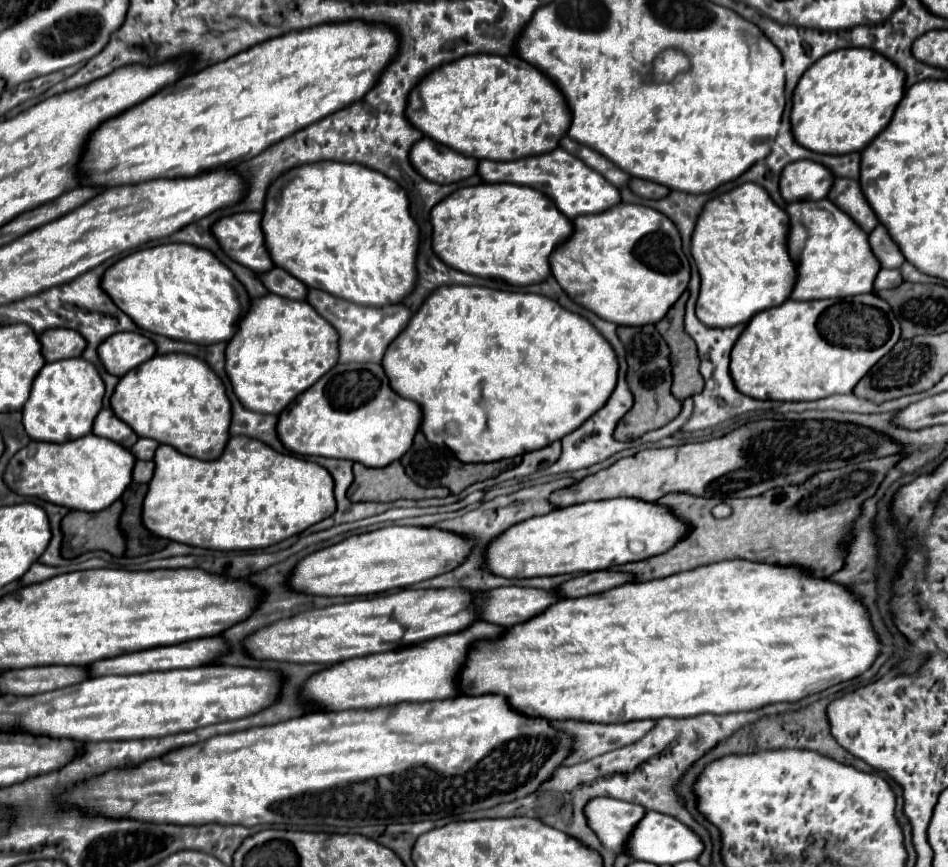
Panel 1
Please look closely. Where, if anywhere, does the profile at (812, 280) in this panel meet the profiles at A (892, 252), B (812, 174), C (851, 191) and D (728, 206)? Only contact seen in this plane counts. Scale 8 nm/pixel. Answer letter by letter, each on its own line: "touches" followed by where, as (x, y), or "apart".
A: touches (873, 251)
B: touches (806, 199)
C: touches (847, 215)
D: touches (789, 253)

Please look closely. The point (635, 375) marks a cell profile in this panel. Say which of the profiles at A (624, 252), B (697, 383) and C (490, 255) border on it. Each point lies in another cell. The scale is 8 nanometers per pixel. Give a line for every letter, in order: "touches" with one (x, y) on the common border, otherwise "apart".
A: touches (636, 326)
B: touches (669, 361)
C: apart

